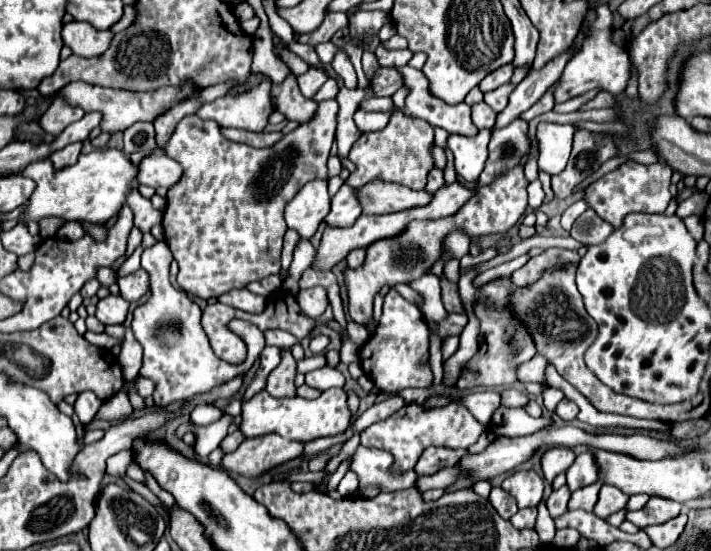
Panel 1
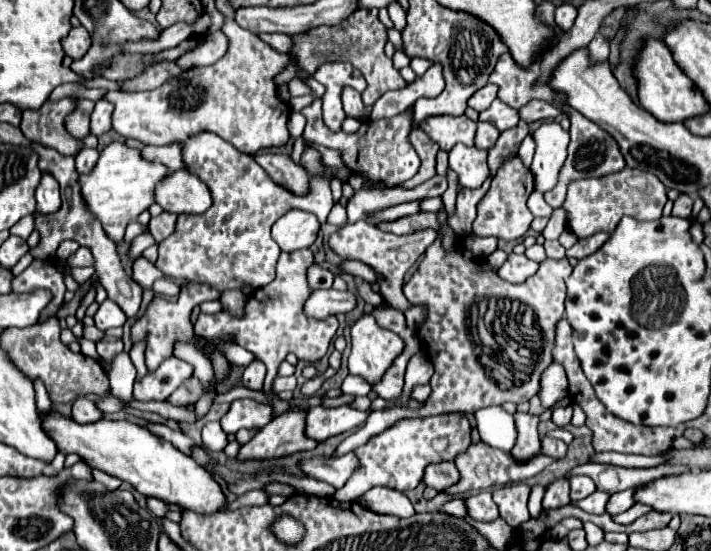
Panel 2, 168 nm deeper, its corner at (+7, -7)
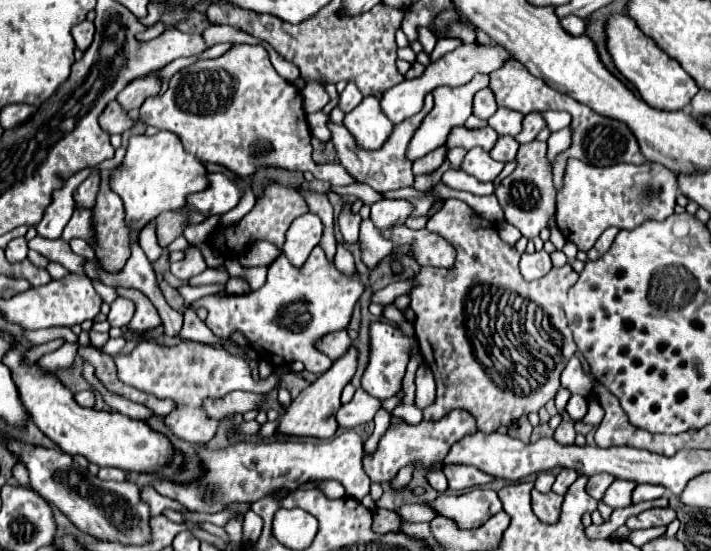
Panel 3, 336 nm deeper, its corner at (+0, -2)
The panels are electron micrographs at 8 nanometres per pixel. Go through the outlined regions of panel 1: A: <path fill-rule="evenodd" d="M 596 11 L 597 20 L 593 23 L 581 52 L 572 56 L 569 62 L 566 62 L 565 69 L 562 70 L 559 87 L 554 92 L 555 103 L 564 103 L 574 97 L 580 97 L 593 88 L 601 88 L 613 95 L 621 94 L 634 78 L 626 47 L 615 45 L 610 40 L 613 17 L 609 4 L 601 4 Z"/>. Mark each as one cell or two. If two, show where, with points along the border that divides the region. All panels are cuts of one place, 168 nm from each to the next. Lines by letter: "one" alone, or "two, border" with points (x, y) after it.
A: one

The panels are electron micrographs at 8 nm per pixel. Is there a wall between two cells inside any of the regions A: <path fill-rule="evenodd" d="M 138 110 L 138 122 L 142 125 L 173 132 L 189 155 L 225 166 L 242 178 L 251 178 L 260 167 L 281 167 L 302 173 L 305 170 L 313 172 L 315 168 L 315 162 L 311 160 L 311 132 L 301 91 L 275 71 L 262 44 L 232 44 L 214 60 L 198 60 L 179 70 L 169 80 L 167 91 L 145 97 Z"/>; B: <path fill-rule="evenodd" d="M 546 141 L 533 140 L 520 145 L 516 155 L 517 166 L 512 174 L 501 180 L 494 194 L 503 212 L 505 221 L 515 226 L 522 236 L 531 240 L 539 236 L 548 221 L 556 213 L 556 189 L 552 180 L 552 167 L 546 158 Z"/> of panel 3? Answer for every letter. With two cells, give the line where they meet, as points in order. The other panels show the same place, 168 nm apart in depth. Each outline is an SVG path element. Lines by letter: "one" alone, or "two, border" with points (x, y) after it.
A: one
B: one

